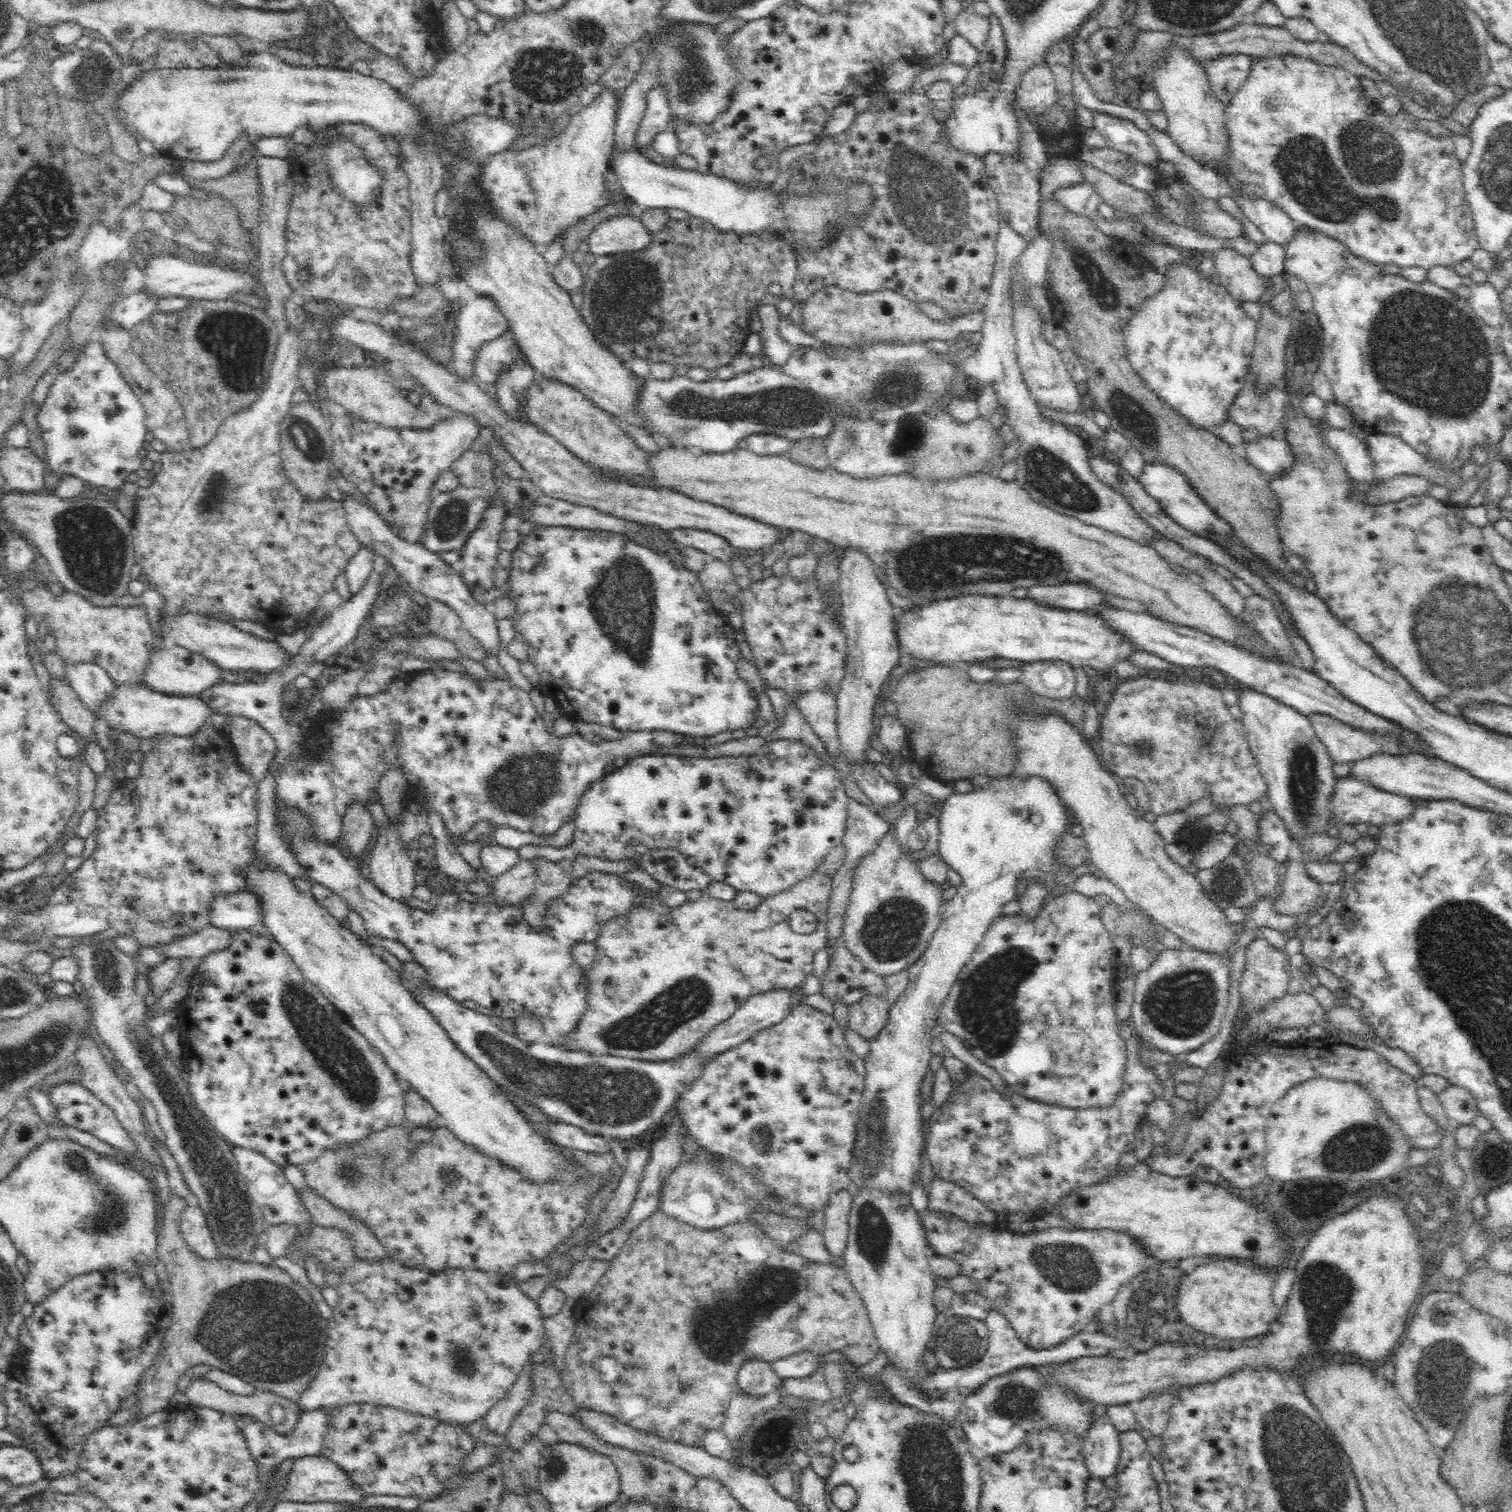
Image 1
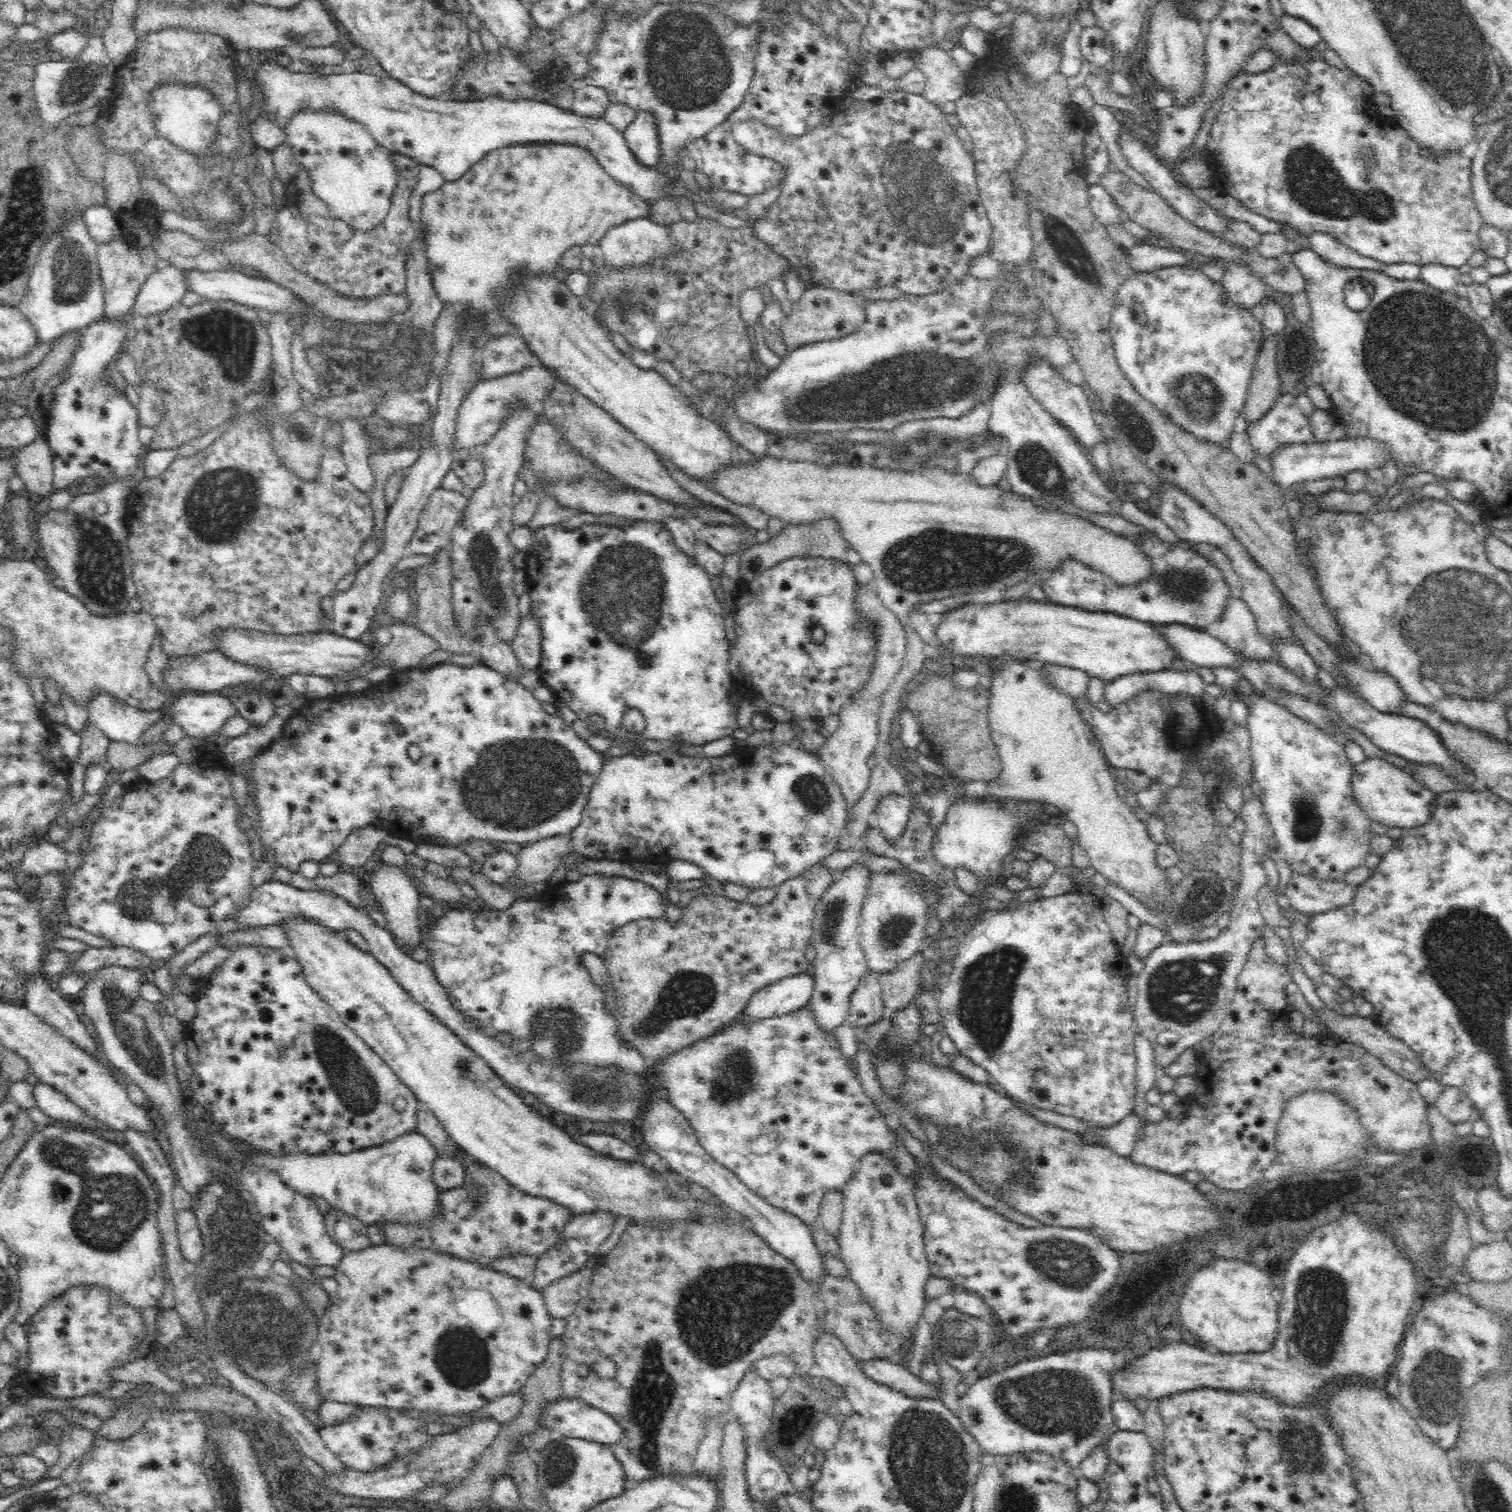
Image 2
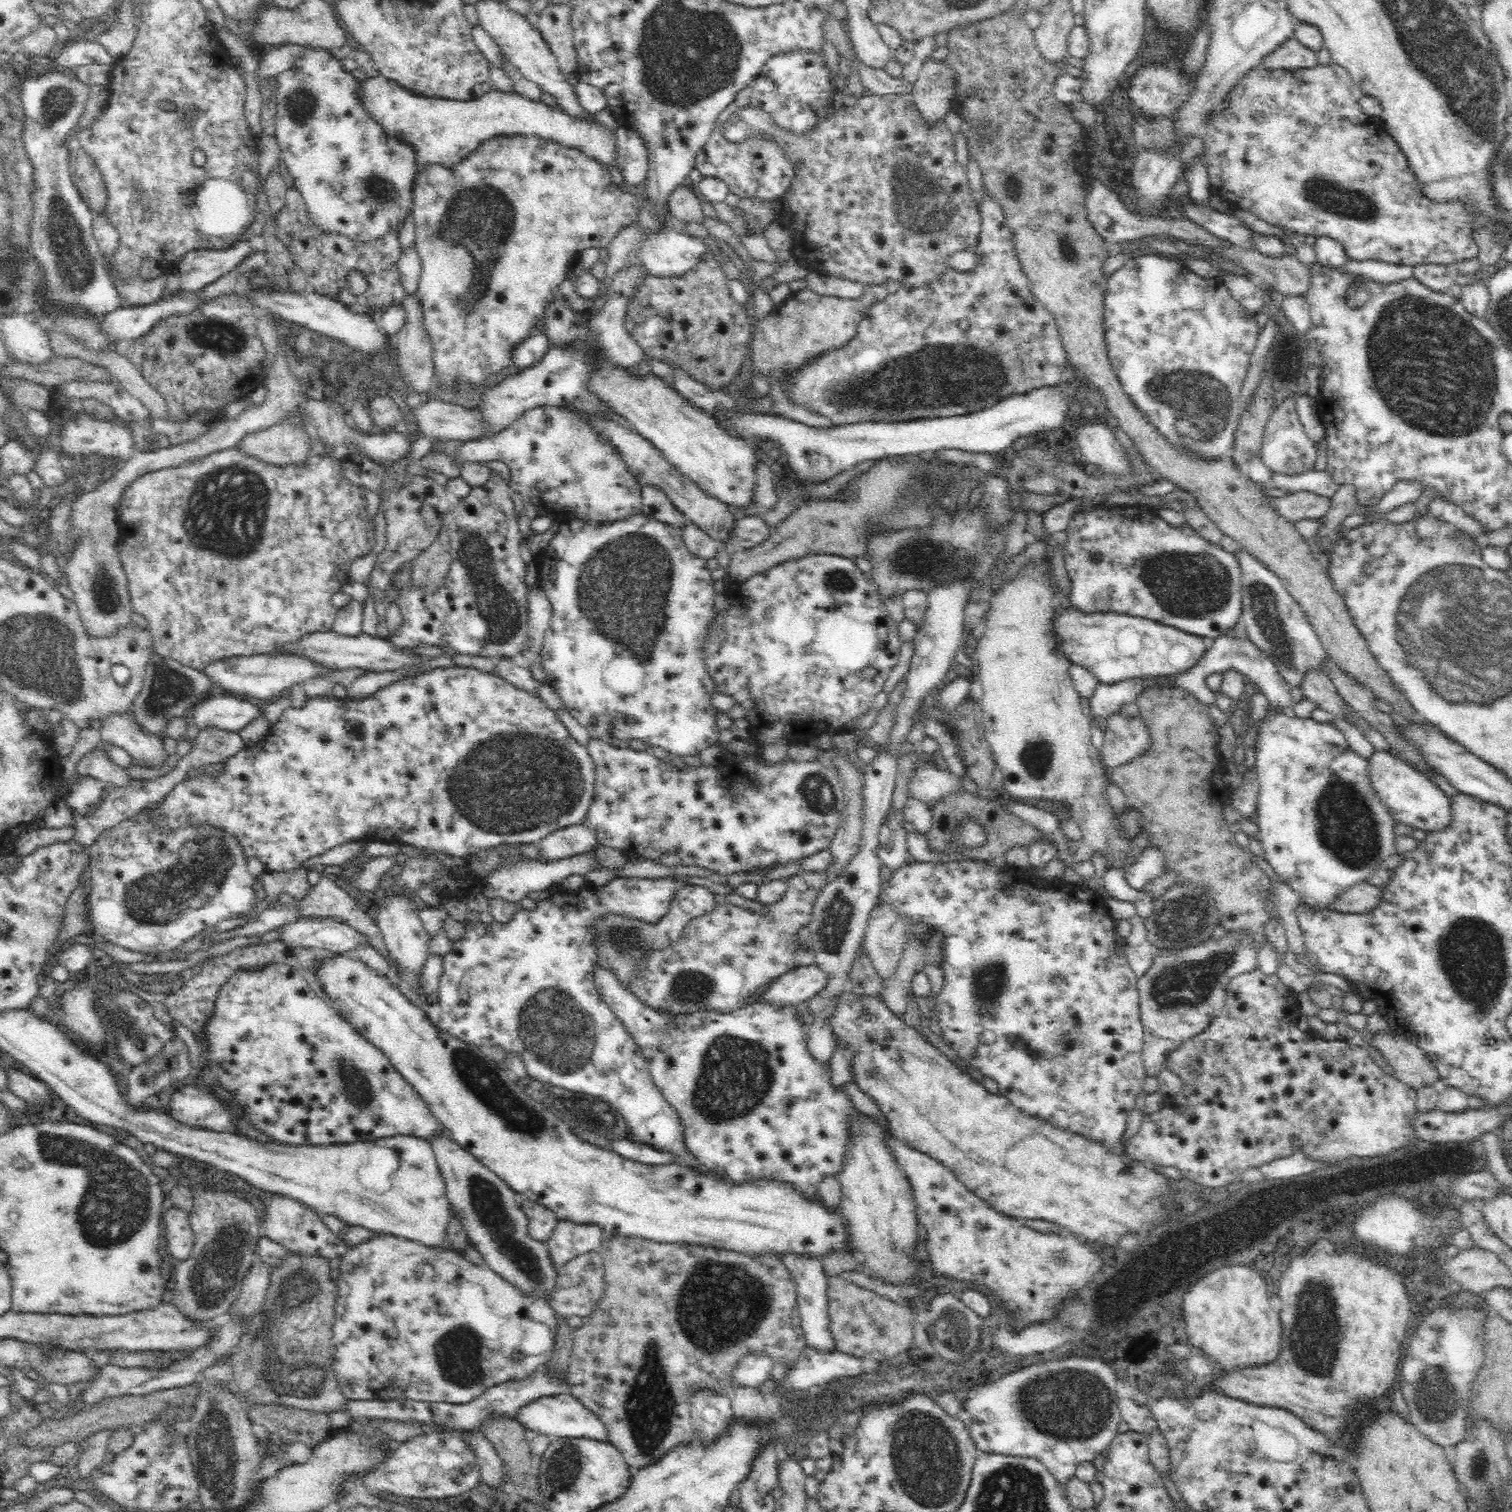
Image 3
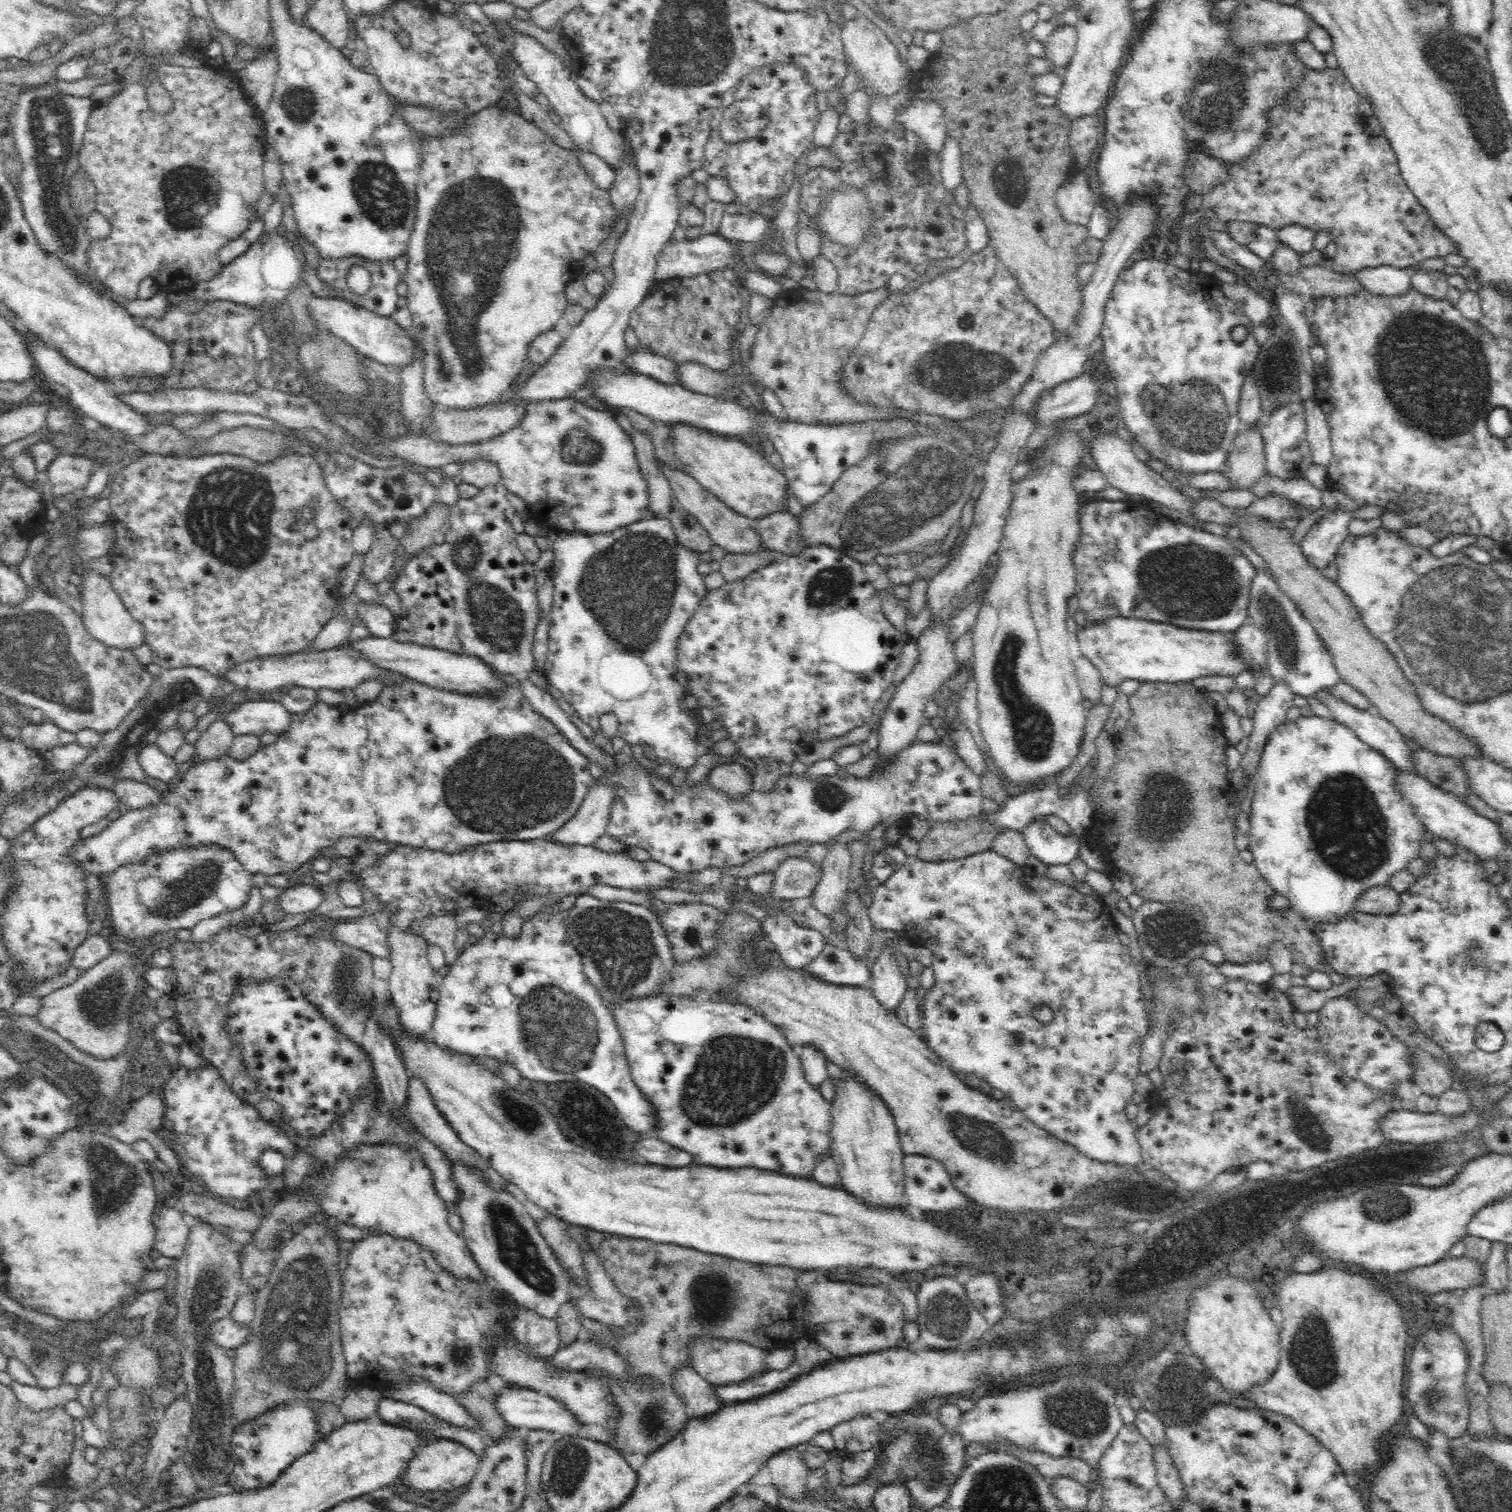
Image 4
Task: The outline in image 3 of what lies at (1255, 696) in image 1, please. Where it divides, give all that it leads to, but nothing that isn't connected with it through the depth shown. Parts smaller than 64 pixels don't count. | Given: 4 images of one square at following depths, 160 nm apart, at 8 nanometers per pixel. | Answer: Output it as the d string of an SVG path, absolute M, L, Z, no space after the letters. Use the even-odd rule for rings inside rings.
M1269 709L1264 719L1261 720L1260 726L1258 726L1254 748L1256 752L1254 771L1259 782L1256 820L1259 830L1256 836L1259 837L1260 843L1263 846L1264 858L1275 869L1282 881L1291 884L1296 889L1296 893L1304 899L1304 903L1307 906L1323 909L1325 905L1328 905L1346 888L1350 888L1358 882L1363 882L1364 878L1368 878L1368 874L1372 870L1376 870L1376 868L1381 866L1382 860L1395 853L1393 843L1396 835L1393 827L1396 824L1394 819L1390 818L1390 815L1387 814L1386 810L1383 810L1382 803L1378 802L1378 799L1375 798L1373 792L1370 790L1370 786L1367 786L1366 766L1368 759L1360 757L1350 749L1350 745L1348 745L1348 742L1344 738L1344 734L1338 728L1334 727L1334 725L1316 722L1312 717L1299 718L1294 714Z

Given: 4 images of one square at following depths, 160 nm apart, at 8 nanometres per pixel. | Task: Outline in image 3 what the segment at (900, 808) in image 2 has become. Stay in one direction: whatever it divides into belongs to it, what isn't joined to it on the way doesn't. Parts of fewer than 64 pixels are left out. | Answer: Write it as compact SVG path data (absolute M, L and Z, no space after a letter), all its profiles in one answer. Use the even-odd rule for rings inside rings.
M890 810L886 817L886 822L882 824L879 829L879 849L878 854L882 865L885 865L893 870L902 867L905 862L907 849L907 835L909 834L904 830L900 824L903 815L903 810L896 813Z

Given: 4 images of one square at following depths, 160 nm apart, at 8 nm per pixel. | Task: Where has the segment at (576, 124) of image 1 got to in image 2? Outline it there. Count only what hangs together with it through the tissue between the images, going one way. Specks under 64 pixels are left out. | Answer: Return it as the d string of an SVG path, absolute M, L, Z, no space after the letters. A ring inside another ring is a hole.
M580 141L571 142L546 142L546 143L530 143L526 145L515 144L490 151L484 159L474 164L472 168L461 179L446 182L446 184L438 191L434 191L425 196L422 208L422 219L425 221L426 227L430 229L429 235L429 257L433 267L433 277L436 280L437 291L440 298L444 301L450 301L456 306L459 306L460 300L465 300L465 304L475 306L481 312L488 312L494 309L494 288L498 288L506 276L510 276L512 268L518 268L518 264L526 264L532 269L541 269L542 272L553 272L556 264L561 260L561 256L565 250L573 245L583 245L586 242L597 244L602 238L602 234L615 225L625 224L630 220L639 218L647 218L649 211L648 203L642 202L638 197L624 188L620 183L617 183L611 176L602 168L597 156L594 156L589 145L582 146Z

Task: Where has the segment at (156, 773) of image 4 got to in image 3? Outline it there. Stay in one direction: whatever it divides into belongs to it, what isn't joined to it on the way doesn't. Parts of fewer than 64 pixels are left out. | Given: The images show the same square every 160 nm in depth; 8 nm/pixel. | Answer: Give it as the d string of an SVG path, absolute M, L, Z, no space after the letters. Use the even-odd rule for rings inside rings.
M115 710L115 712L107 713L107 716L103 717L98 726L102 742L109 742L112 745L124 748L131 757L139 762L150 763L152 767L162 763L166 757L164 754L164 739L146 728L145 724L142 724L140 720L137 720L133 711Z

